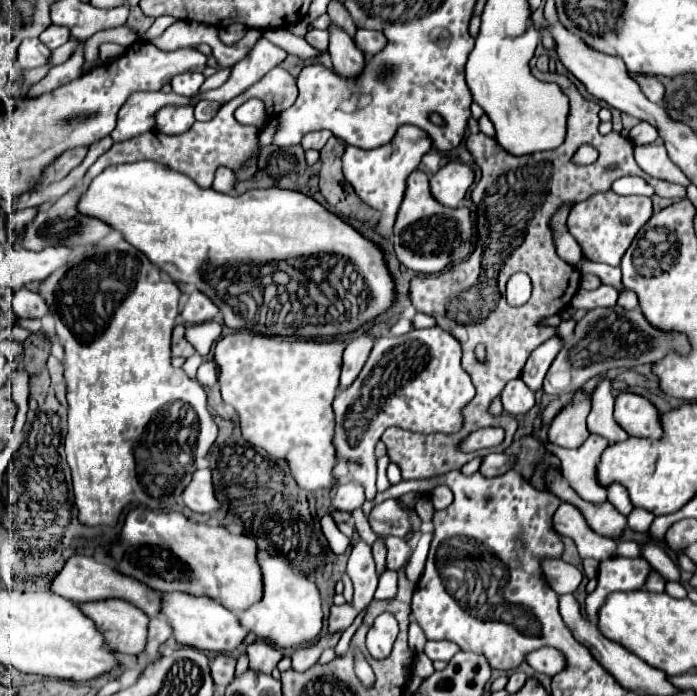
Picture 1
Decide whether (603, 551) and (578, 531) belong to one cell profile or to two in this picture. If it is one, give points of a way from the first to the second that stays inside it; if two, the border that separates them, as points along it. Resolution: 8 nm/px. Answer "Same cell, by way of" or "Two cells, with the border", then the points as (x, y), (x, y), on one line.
Same cell, by way of (584, 544)

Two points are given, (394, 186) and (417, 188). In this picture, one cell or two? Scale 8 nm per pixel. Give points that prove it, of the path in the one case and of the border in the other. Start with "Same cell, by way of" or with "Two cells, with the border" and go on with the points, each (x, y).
Two cells, with the border (391, 238), (400, 205), (404, 200), (408, 177), (411, 174), (413, 174), (414, 171), (419, 170)

